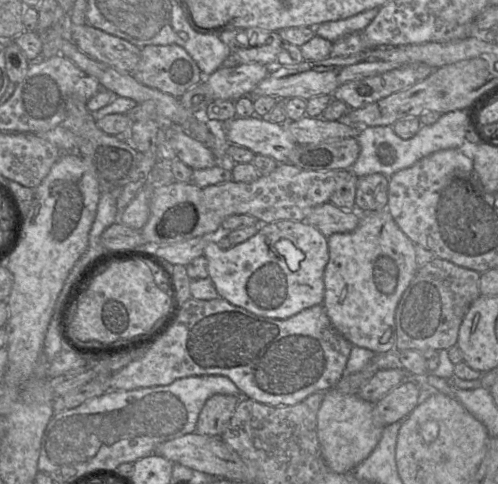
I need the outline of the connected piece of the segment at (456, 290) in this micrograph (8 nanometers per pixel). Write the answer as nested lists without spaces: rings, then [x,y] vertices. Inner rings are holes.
[[[434,258],[418,268],[402,294],[395,312],[395,354],[404,350],[448,350],[456,345],[460,324],[470,305],[481,294],[480,273]]]

